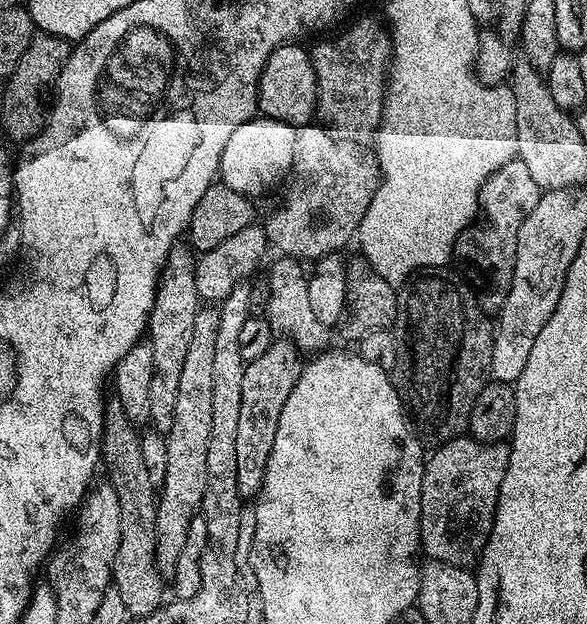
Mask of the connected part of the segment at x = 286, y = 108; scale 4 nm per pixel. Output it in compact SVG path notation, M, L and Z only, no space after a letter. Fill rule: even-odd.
M299 42L283 43L270 53L266 65L260 74L260 83L256 86L258 107L267 118L282 121L294 128L307 127L317 114L316 74L312 56L300 48Z

